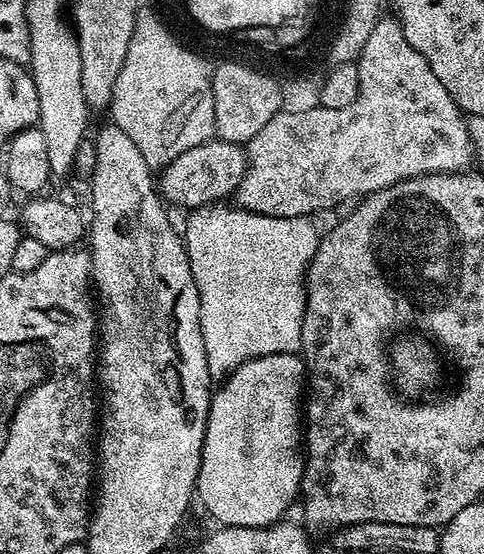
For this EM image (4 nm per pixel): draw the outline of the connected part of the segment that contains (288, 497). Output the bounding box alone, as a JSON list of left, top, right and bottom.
[196,353,307,527]

